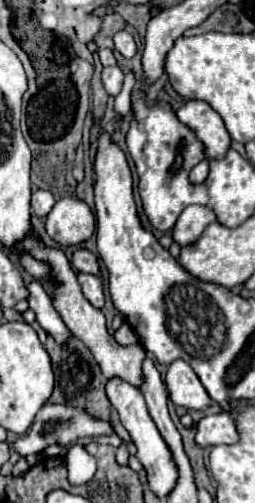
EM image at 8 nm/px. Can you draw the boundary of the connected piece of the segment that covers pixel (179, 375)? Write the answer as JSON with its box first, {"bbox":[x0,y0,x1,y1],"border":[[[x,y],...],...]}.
{"bbox":[166,360,210,410],"border":[[[174,360],[172,364],[168,364],[166,388],[170,400],[176,406],[184,406],[186,410],[204,410],[210,404],[208,394],[198,382],[198,376],[184,360]]]}

